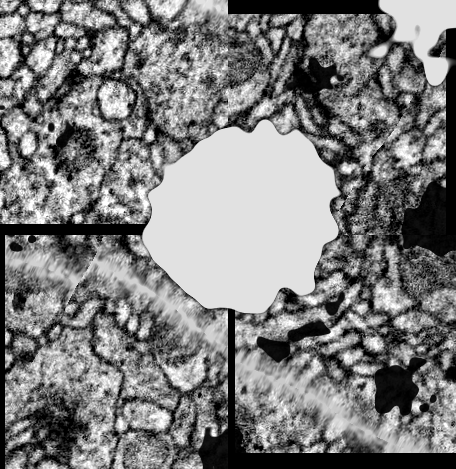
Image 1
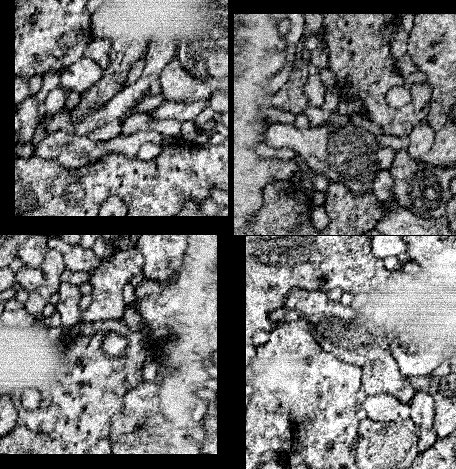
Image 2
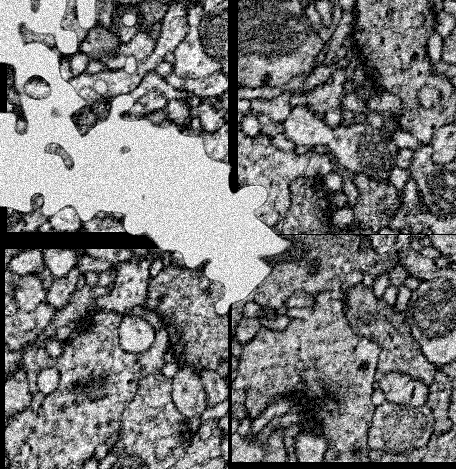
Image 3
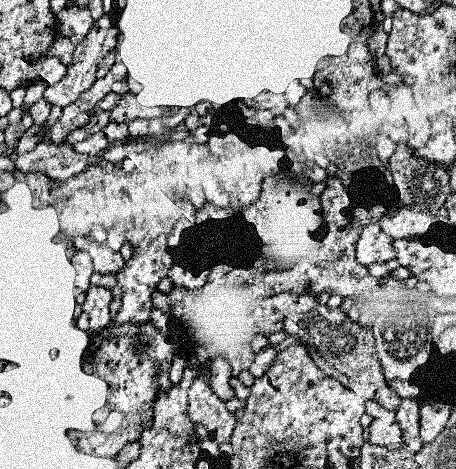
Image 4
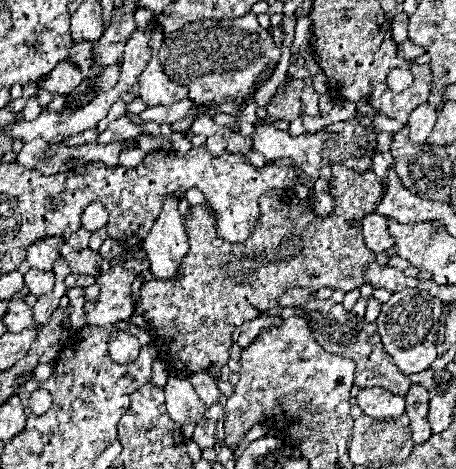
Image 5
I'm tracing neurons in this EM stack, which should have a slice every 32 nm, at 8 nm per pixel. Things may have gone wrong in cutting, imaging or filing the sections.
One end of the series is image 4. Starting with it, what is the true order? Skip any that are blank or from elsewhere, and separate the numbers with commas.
4, 2, 5, 3, 1

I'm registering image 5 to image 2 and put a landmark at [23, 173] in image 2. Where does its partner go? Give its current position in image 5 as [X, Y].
[5, 181]

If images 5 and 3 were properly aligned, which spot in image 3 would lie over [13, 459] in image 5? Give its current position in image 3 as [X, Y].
[17, 437]

